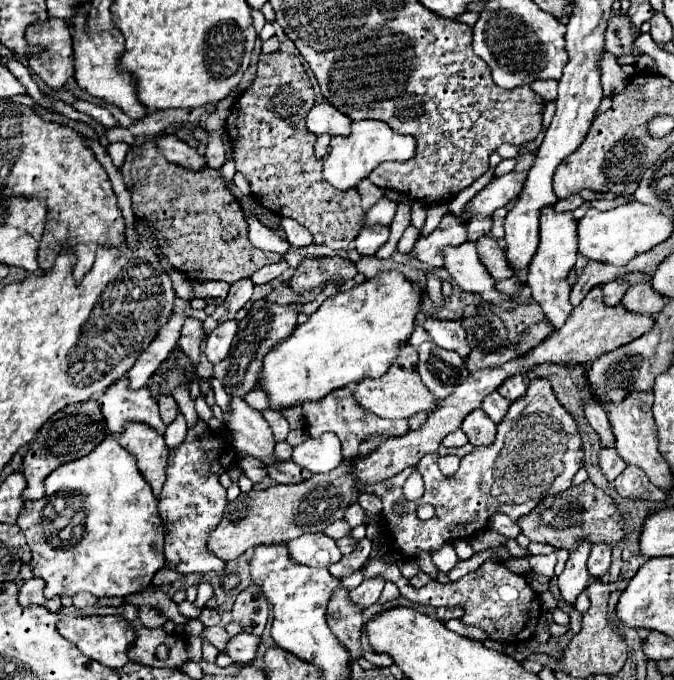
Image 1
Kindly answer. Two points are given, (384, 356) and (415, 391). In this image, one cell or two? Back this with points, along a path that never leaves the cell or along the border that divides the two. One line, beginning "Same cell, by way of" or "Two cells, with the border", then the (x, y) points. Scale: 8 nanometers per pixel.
Two cells, with the border (353, 388), (366, 378), (378, 379), (384, 376), (395, 362), (395, 357), (399, 356), (399, 349), (409, 343)

